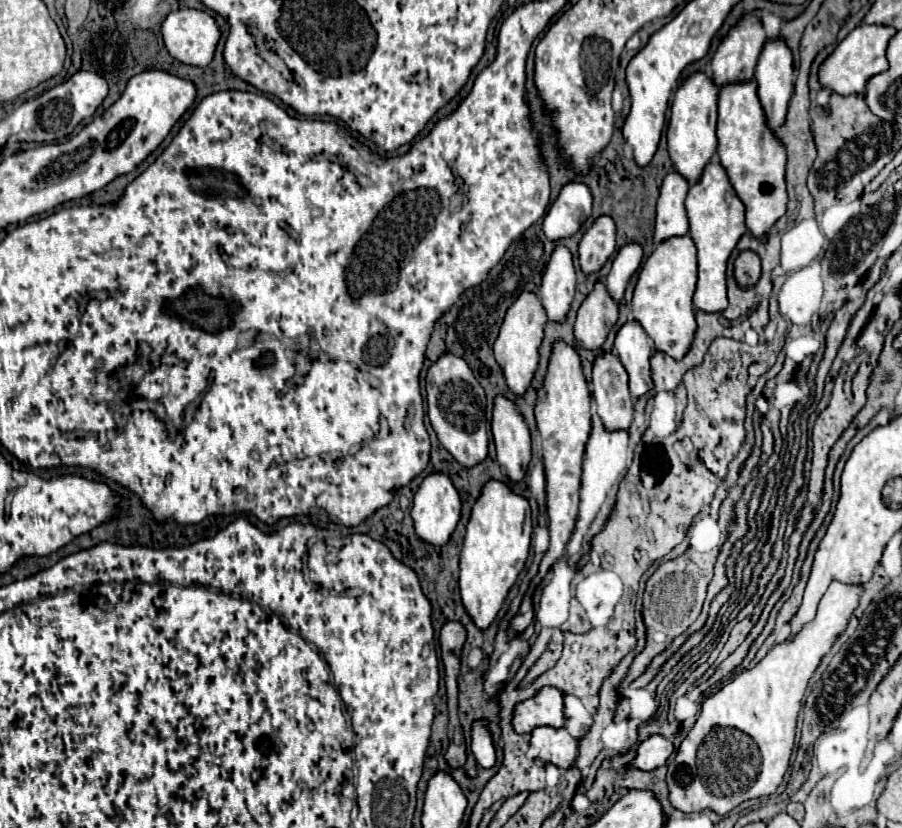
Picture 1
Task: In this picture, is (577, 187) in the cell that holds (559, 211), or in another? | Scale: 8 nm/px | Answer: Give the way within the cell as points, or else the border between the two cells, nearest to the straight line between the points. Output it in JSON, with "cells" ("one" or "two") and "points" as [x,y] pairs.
{"cells":"one","points":[[569,211]]}

